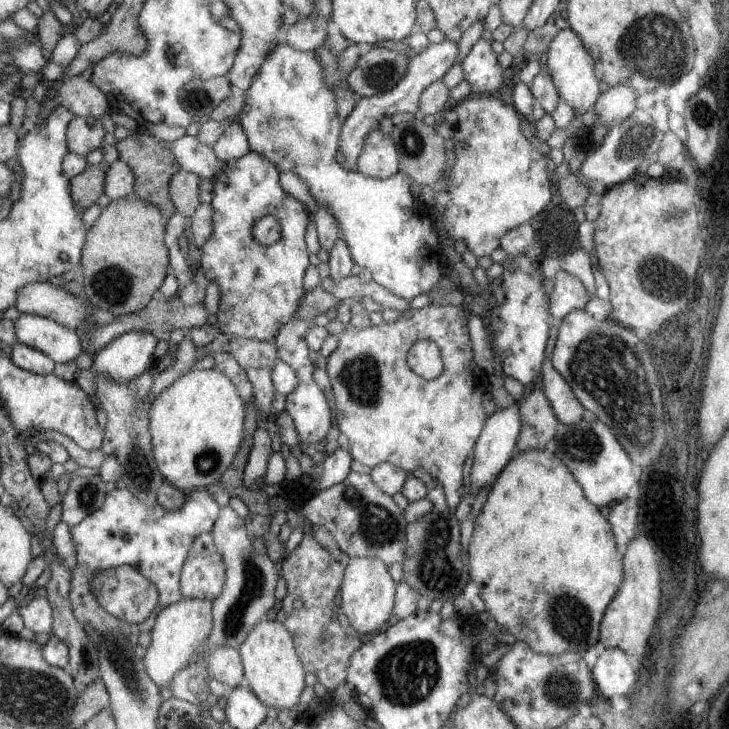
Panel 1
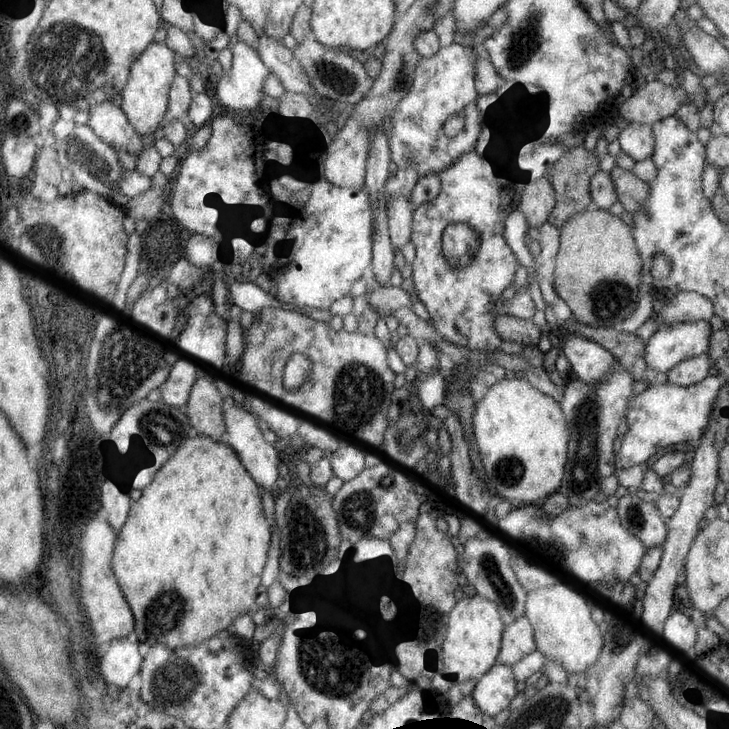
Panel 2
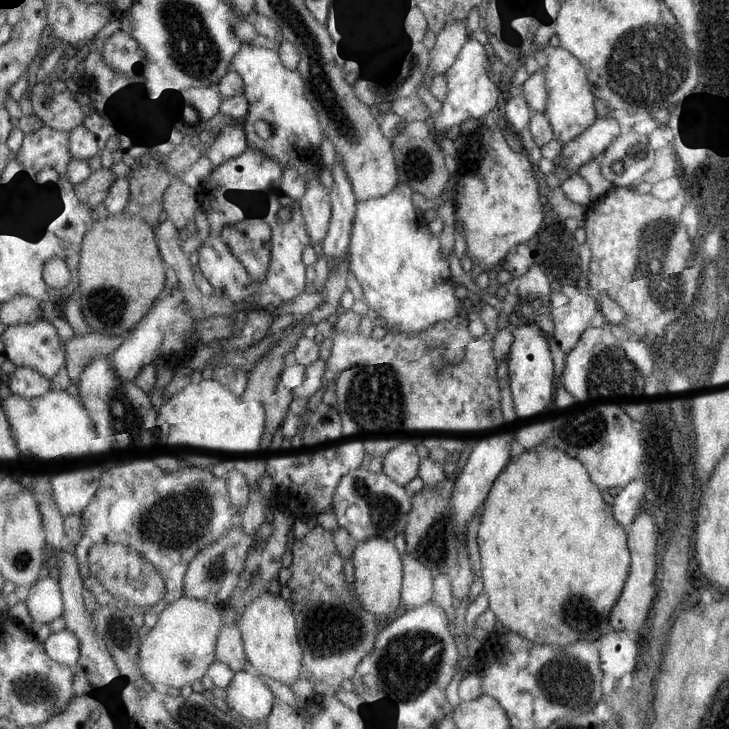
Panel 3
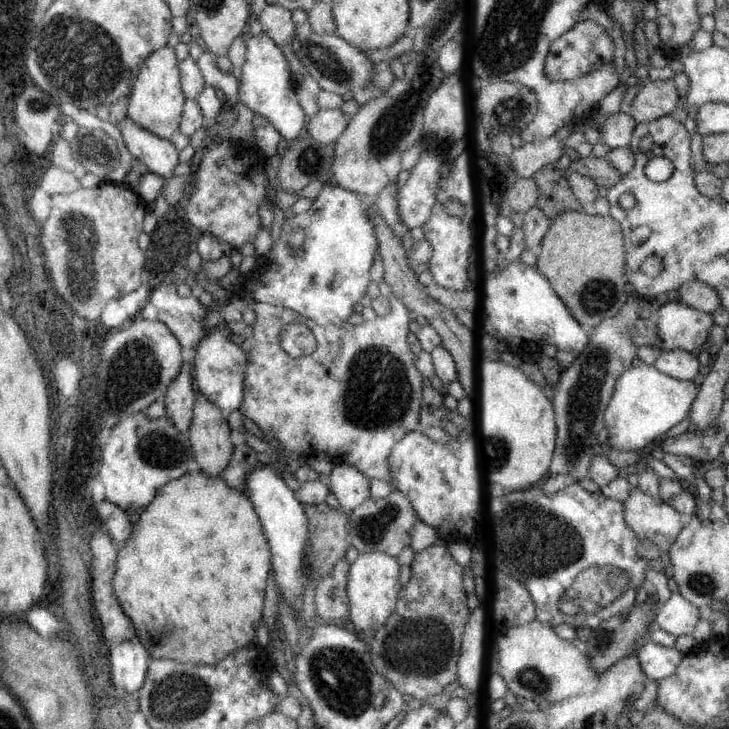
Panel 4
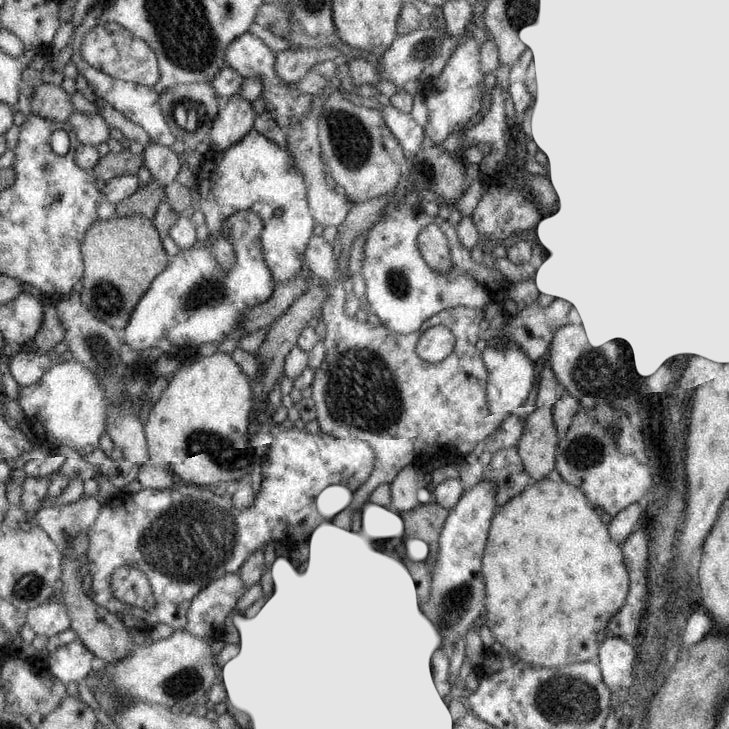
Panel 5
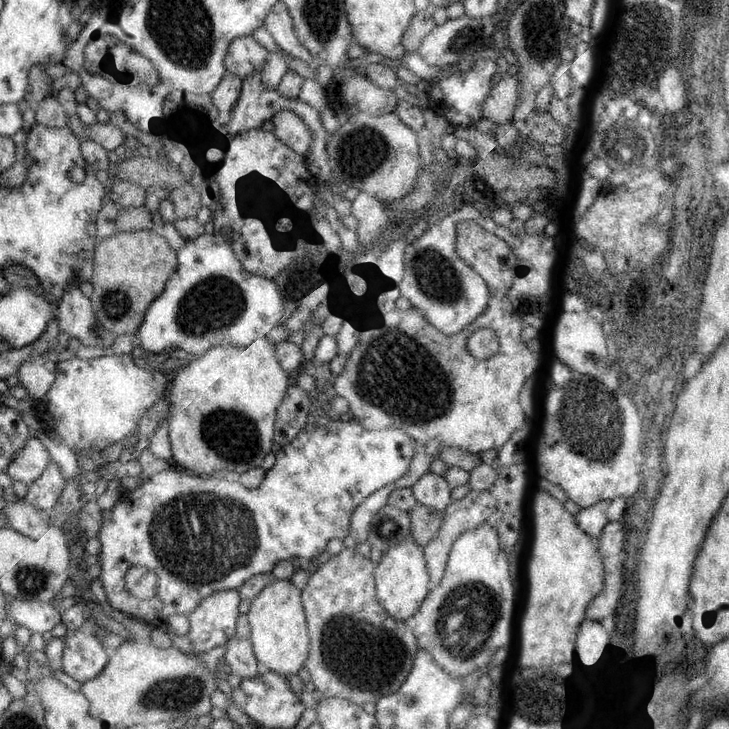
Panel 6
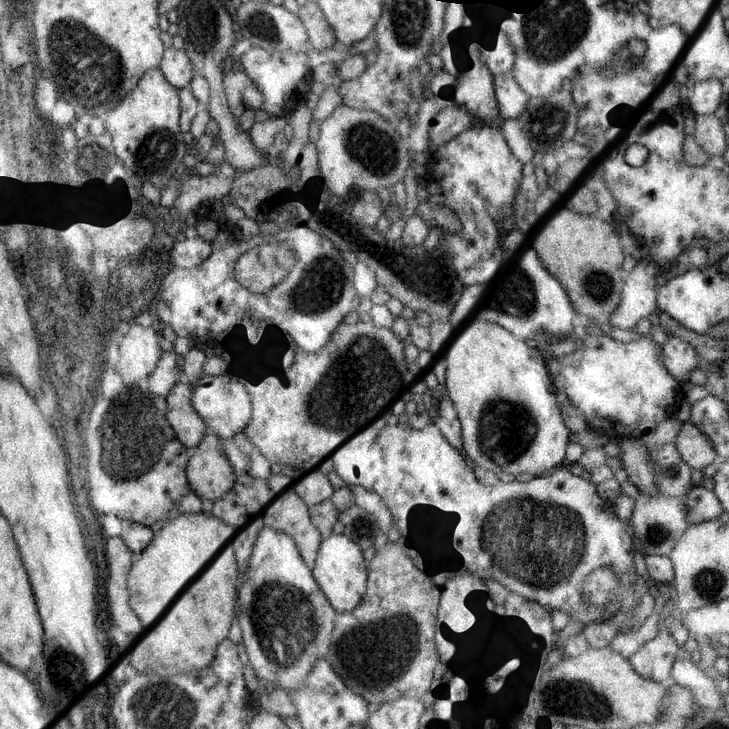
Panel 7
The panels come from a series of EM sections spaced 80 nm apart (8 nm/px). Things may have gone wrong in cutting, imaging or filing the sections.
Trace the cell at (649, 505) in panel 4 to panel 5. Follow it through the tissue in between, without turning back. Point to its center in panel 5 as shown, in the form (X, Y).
(65, 523)

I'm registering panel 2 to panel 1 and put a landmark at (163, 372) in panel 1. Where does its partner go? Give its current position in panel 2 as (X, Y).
(558, 384)

